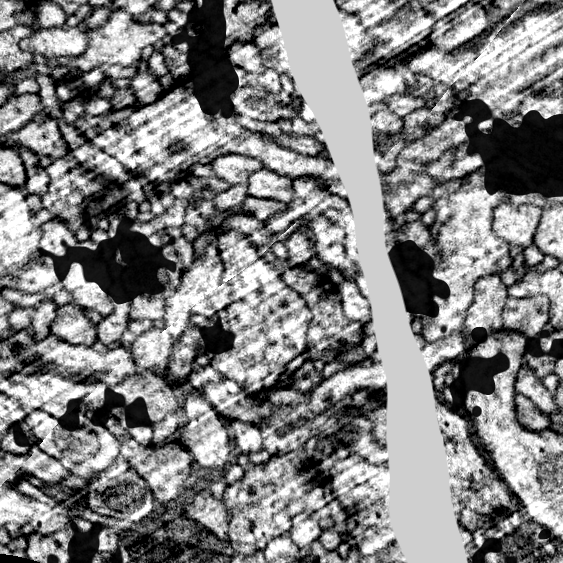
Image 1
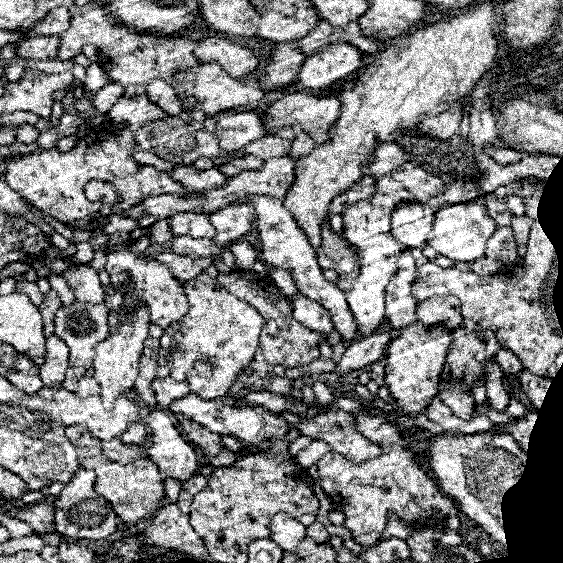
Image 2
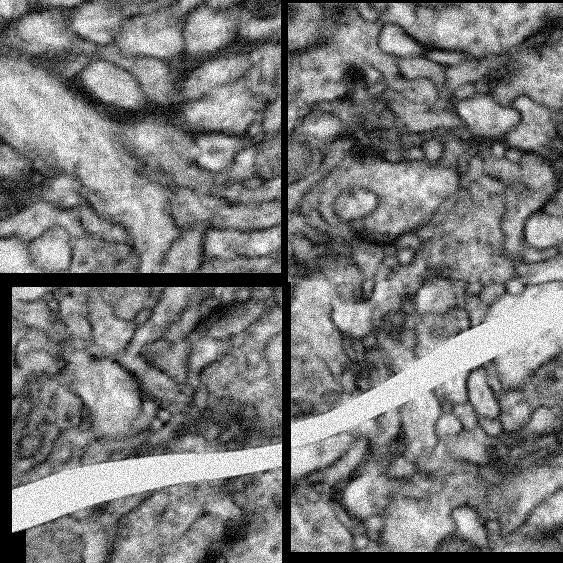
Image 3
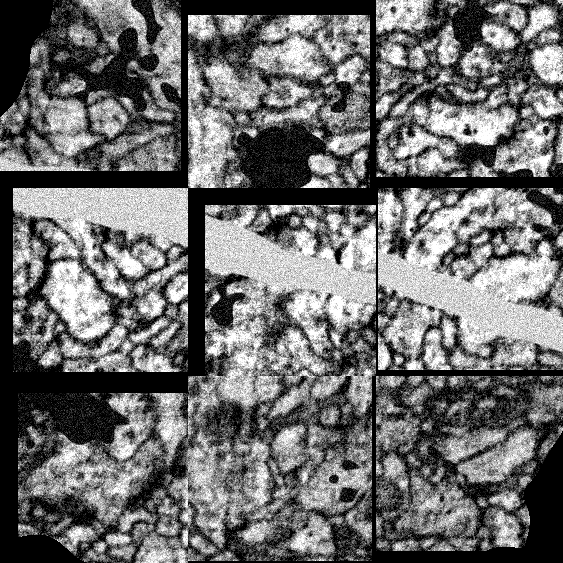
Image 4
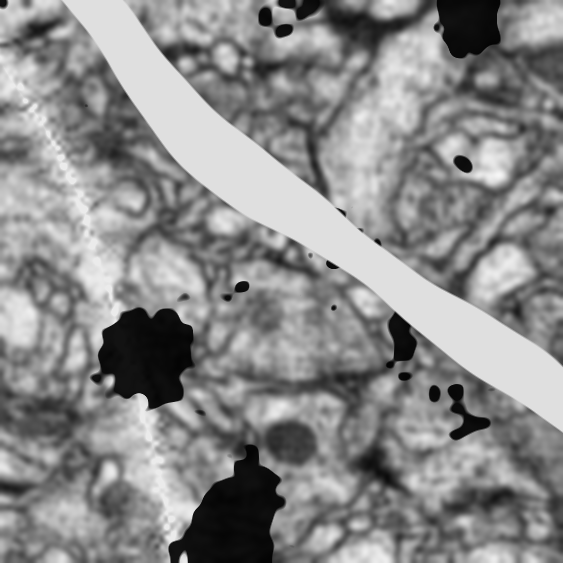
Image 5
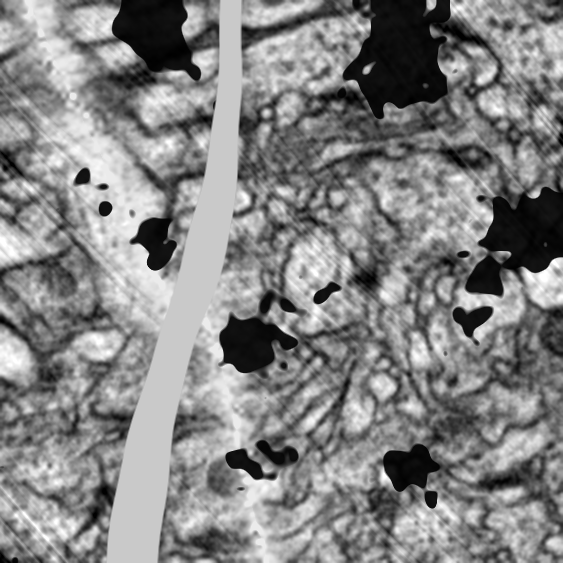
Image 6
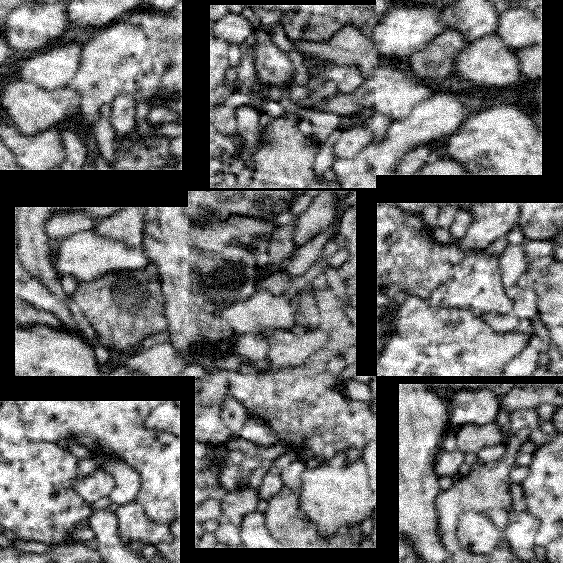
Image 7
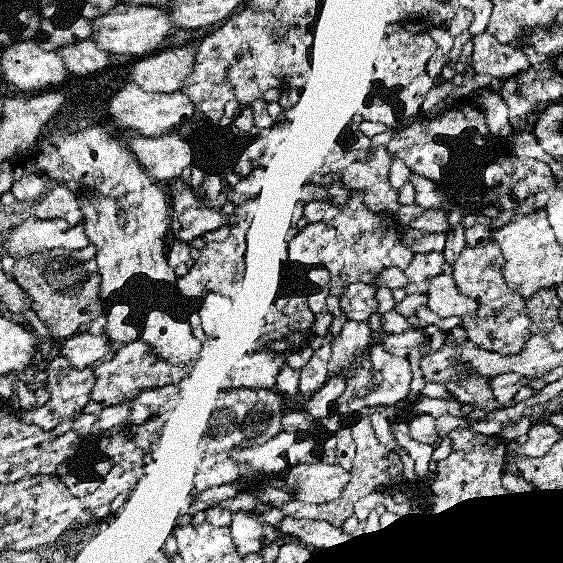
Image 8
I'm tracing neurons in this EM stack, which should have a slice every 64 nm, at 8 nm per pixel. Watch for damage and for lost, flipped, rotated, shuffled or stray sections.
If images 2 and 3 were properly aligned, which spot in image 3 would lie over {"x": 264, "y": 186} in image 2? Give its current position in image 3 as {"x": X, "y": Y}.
{"x": 195, "y": 214}

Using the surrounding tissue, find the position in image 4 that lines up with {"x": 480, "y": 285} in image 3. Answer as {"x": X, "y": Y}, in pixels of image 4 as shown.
{"x": 469, "y": 246}

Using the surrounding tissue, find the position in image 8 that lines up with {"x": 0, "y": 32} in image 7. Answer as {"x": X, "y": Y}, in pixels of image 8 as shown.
{"x": 102, "y": 34}

